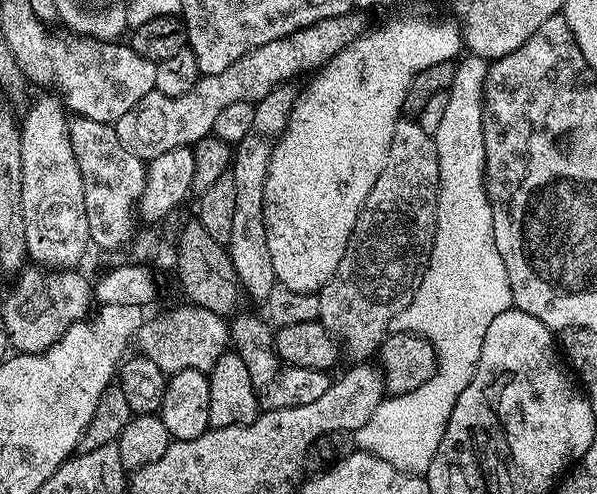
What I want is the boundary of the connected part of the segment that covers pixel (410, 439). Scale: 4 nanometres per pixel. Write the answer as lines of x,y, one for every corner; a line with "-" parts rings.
466,53
456,63
453,71
453,82
448,89
447,109
443,111
439,128
432,134
435,140
435,152
439,156
439,184
437,185
437,227
435,228
435,240
431,248
429,265
425,267
425,275
421,277
421,283
417,286
417,291
411,300
411,304
407,304
407,308
403,308
403,312
396,314
389,325
390,331
394,334
418,334
421,338
425,338
430,342
433,345
433,351
437,353
437,370
434,371
431,380
427,380
419,388
415,388
415,392
395,394
382,400
375,408
375,412
371,412
371,418
363,424
363,428
359,428
355,432
355,446
358,451
374,454
379,460
387,460
387,464
391,464
391,468
402,470
405,474
428,475
431,460
435,460
435,452
439,448
439,440
443,440
443,432
447,432
447,420
451,420
451,412
455,412
455,400
459,400
459,395
463,393
463,388
467,388
467,384
471,384
471,376
475,376
475,368
479,364
479,352
483,348
483,336
487,332
487,327
491,325
491,320
495,316
499,316
499,312
507,312
513,306
511,284
507,280
507,268
503,268
503,256
499,256
499,248
495,248
495,228
493,227
493,217
491,216
491,204
485,192
485,149
483,148
483,104
481,103
481,93
485,87
485,77
488,71
489,62
471,53

